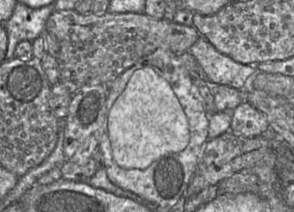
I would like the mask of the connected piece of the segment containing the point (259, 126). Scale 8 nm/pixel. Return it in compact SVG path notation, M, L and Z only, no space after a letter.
M243 101L232 110L229 131L234 135L253 138L266 135L270 130L263 113Z

